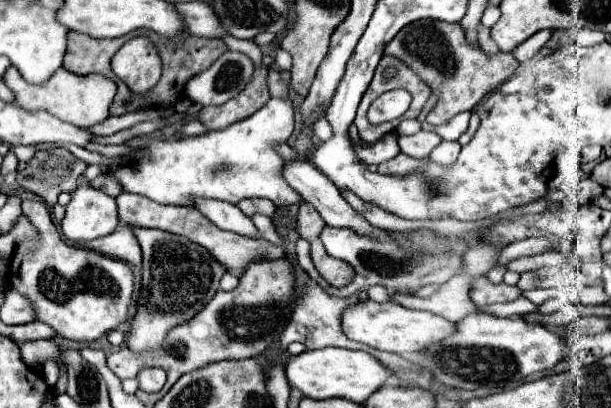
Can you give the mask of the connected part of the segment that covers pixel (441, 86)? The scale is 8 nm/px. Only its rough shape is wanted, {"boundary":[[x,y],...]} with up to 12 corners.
{"boundary":[[459,23],[407,25],[385,47],[439,99],[425,119],[471,111],[519,67]]}

